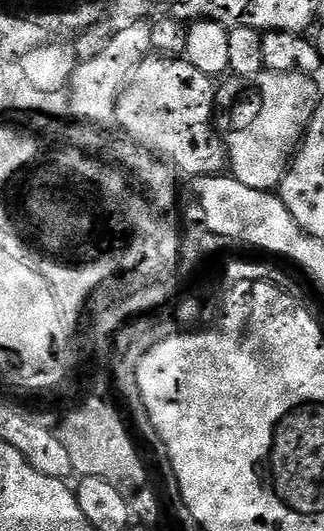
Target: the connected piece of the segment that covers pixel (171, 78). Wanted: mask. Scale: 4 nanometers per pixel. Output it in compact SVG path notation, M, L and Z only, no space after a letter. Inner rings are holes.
M150 55L142 60L139 67L132 74L132 80L129 82L128 91L123 92L121 97L119 97L116 108L116 121L117 124L122 124L128 132L131 133L133 140L135 142L141 143L143 141L146 146L149 147L155 154L161 155L179 174L187 173L190 179L197 179L199 177L213 177L215 175L221 174L223 170L227 168L228 158L226 156L226 143L222 140L222 134L216 128L216 85L211 77L204 71L200 71L196 67L192 67L192 63L188 63L184 59L179 59L174 55Z

